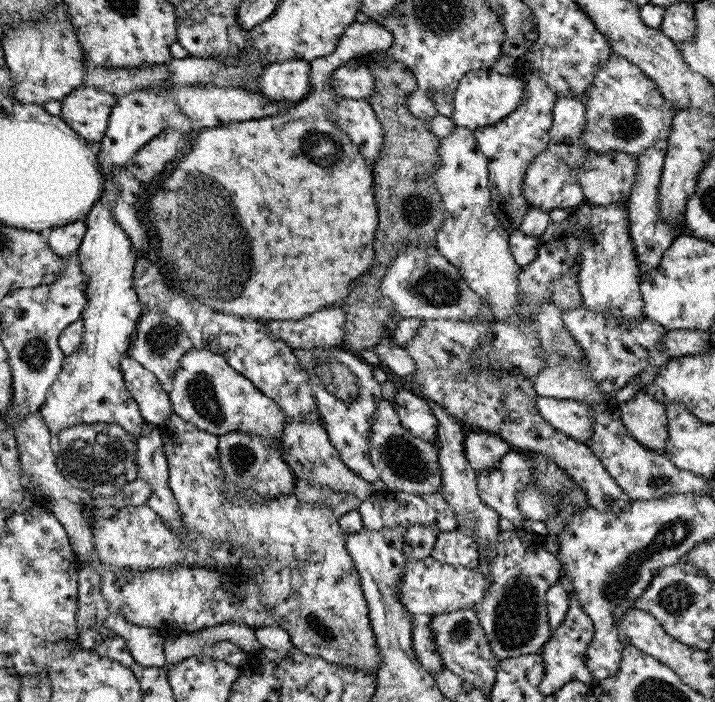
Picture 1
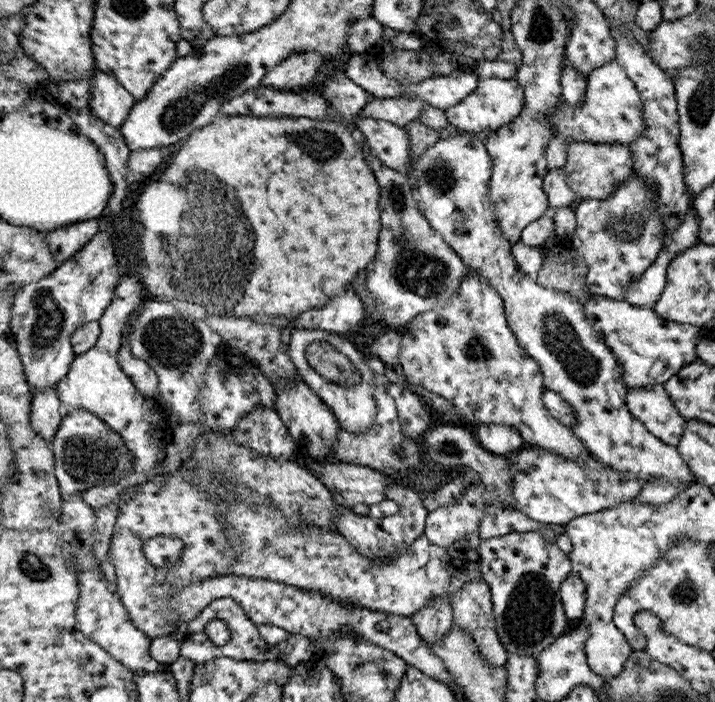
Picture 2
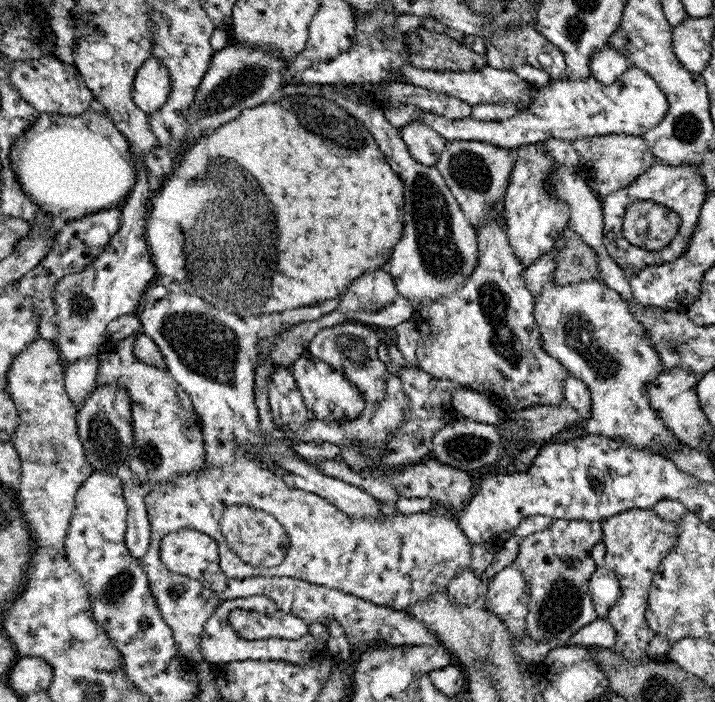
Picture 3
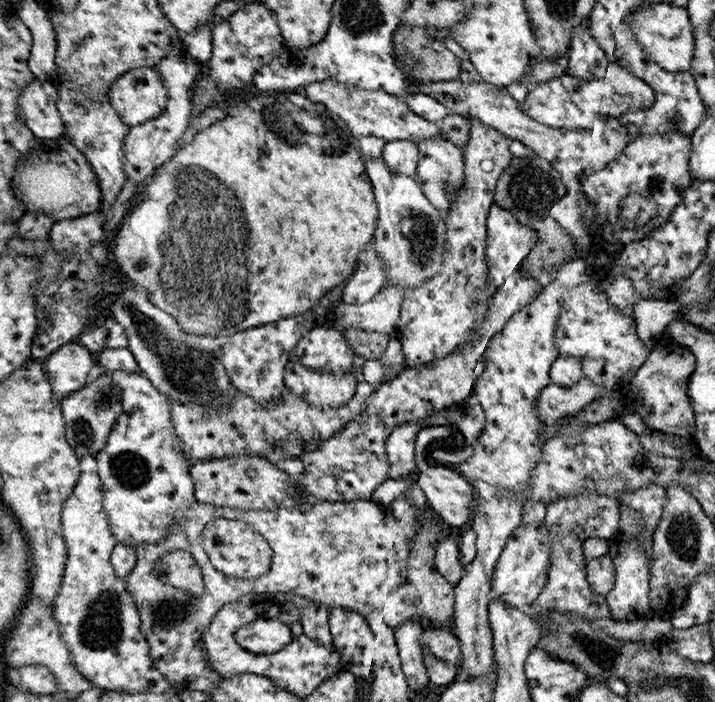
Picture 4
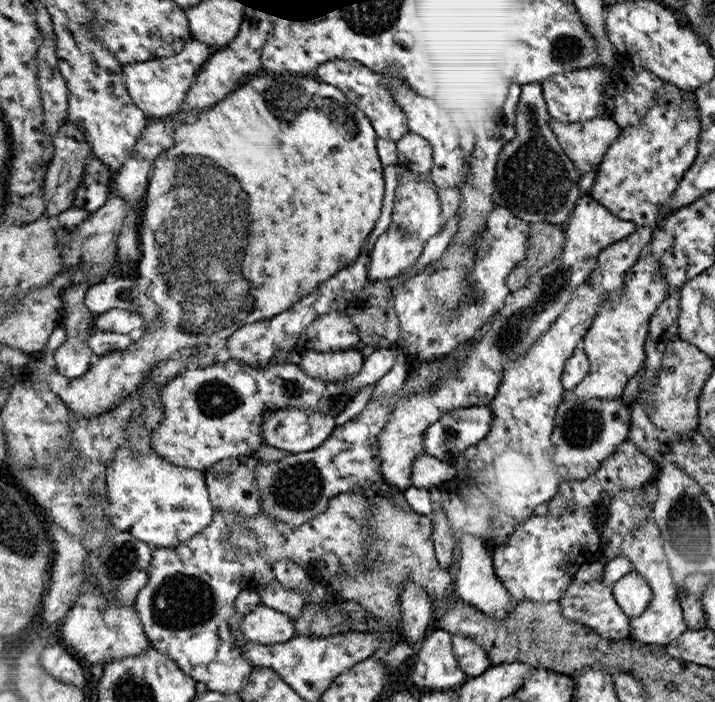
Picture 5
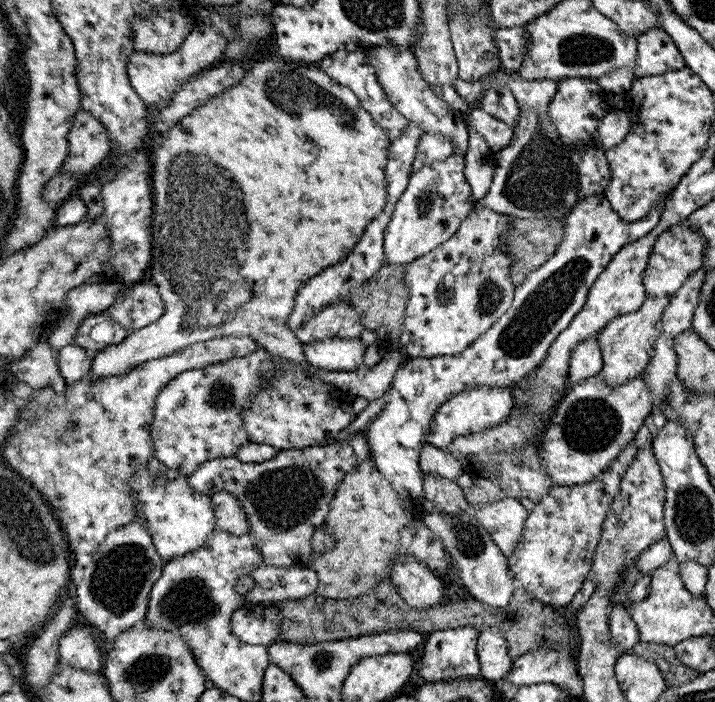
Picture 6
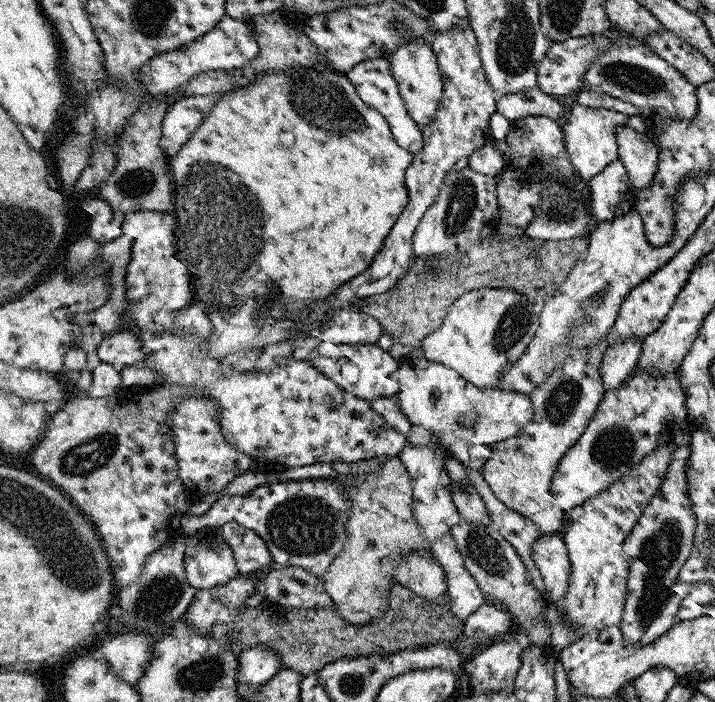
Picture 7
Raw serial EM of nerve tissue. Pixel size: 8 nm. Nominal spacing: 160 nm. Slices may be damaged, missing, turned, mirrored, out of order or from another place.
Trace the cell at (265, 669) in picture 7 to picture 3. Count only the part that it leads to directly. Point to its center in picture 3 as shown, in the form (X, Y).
(275, 623)

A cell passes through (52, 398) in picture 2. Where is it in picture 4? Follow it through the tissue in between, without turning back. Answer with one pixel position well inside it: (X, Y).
(70, 368)

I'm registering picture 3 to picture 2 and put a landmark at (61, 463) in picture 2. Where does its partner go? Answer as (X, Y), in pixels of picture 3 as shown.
(80, 456)

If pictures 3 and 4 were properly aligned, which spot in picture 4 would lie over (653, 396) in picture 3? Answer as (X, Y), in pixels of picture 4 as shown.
(636, 387)

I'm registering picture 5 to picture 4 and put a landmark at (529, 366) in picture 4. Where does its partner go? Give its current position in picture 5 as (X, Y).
(526, 374)

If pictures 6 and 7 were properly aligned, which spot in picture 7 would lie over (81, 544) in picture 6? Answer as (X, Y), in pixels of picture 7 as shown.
(109, 565)

